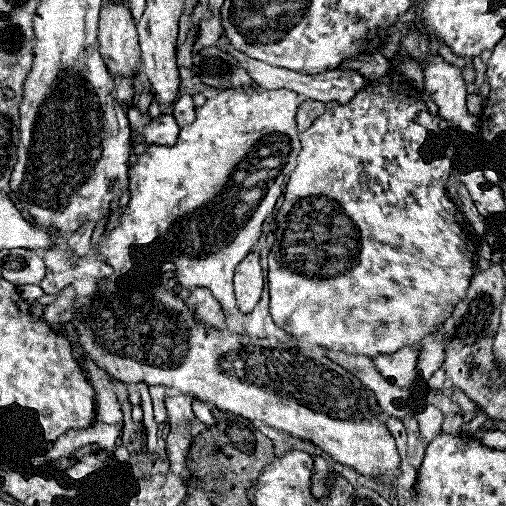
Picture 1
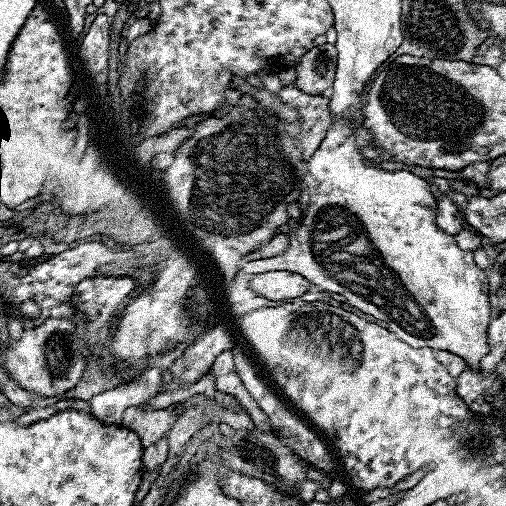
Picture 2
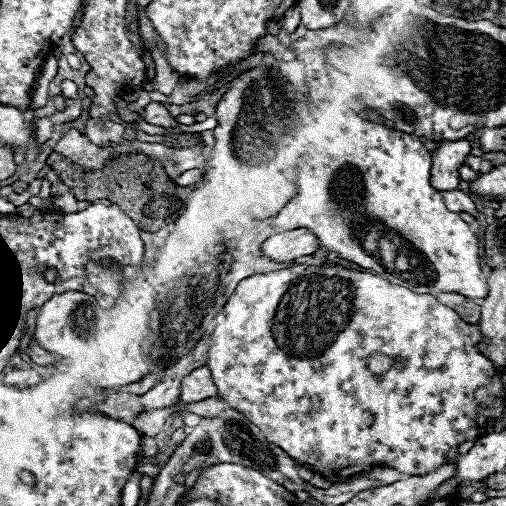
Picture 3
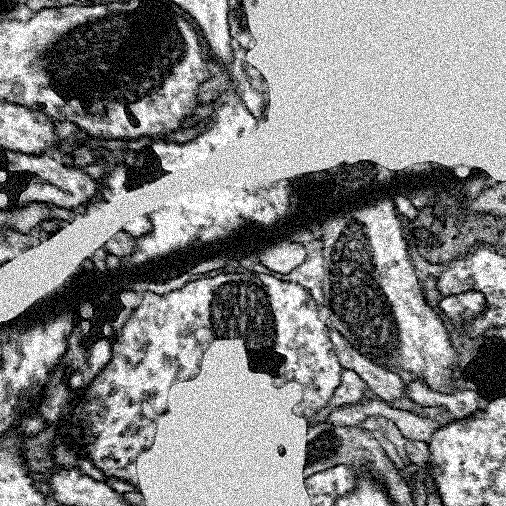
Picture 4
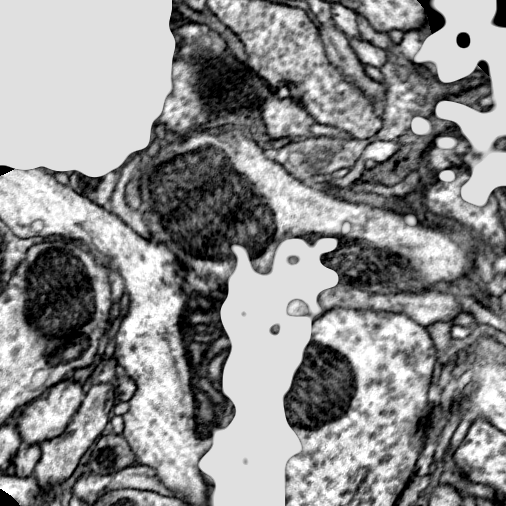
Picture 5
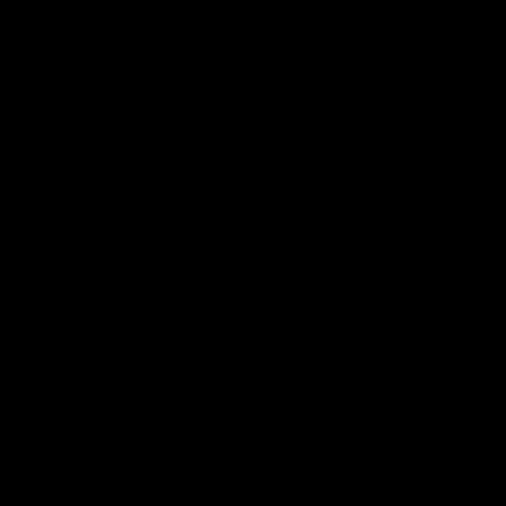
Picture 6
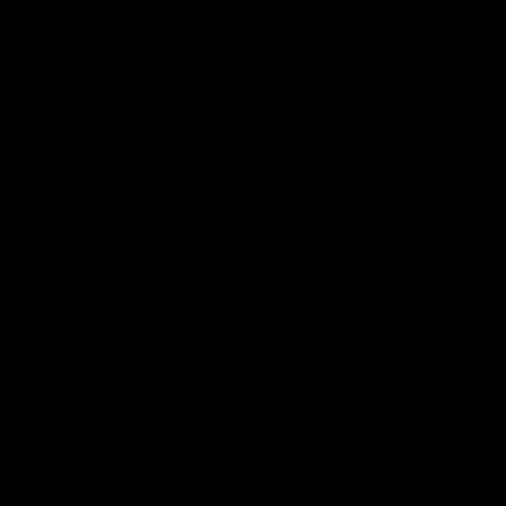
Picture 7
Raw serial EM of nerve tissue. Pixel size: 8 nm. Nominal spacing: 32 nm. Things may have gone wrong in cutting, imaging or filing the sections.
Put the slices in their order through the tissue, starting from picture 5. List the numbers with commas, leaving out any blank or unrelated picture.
5, 2, 4, 1, 3

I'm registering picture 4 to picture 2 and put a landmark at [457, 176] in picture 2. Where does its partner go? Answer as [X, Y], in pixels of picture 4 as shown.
[97, 144]

